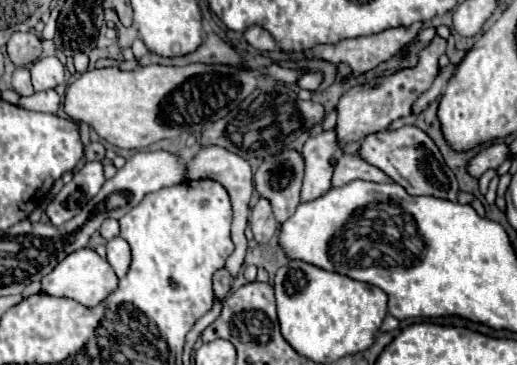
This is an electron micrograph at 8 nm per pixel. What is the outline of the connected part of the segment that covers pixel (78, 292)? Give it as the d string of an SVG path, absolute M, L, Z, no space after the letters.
M84 247L70 255L66 255L46 277L42 277L42 291L54 297L70 297L86 307L96 307L100 301L104 301L118 285L116 273L110 269L110 263L102 259L94 249Z

